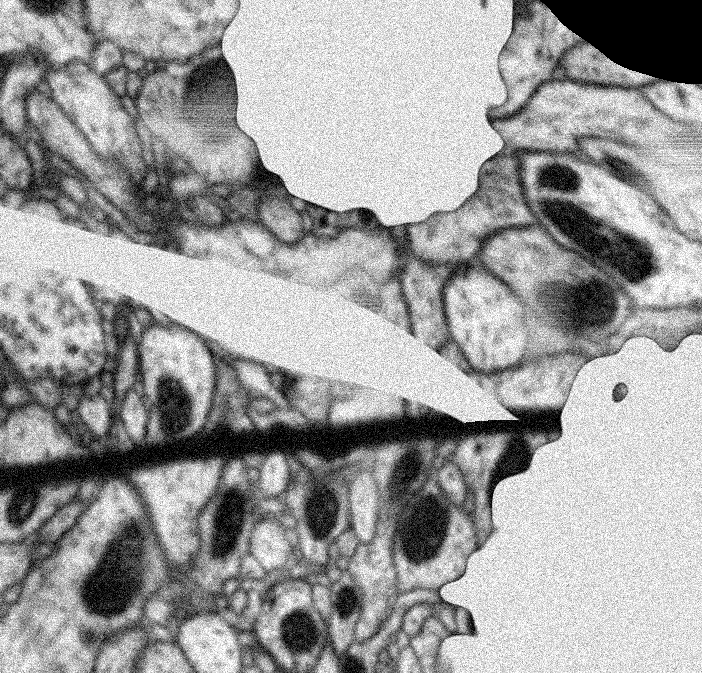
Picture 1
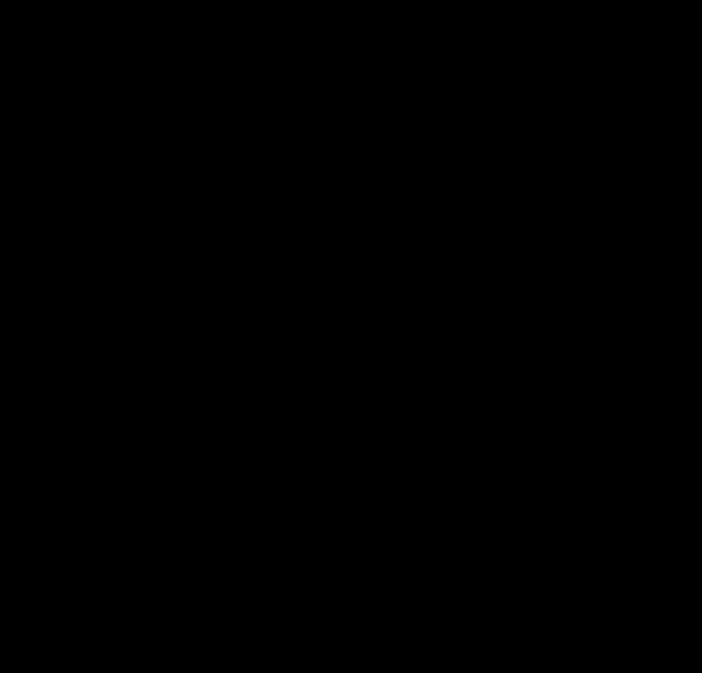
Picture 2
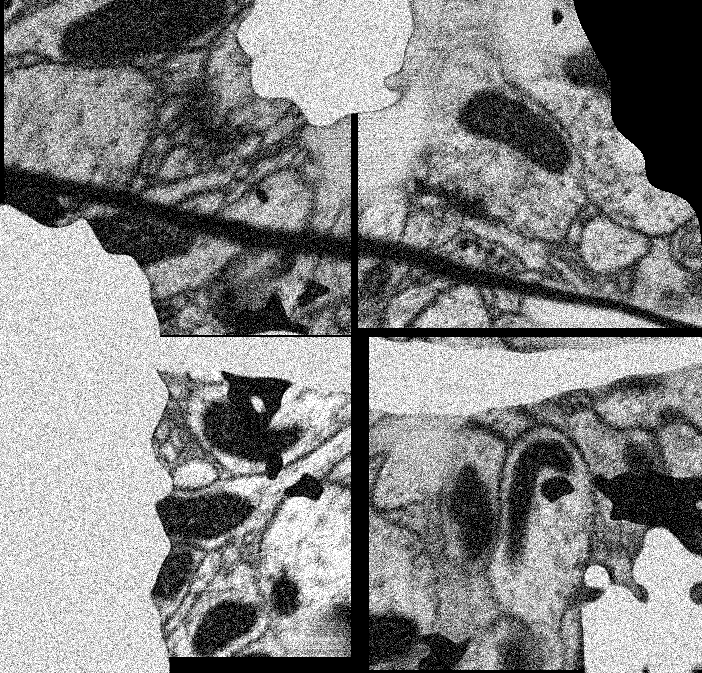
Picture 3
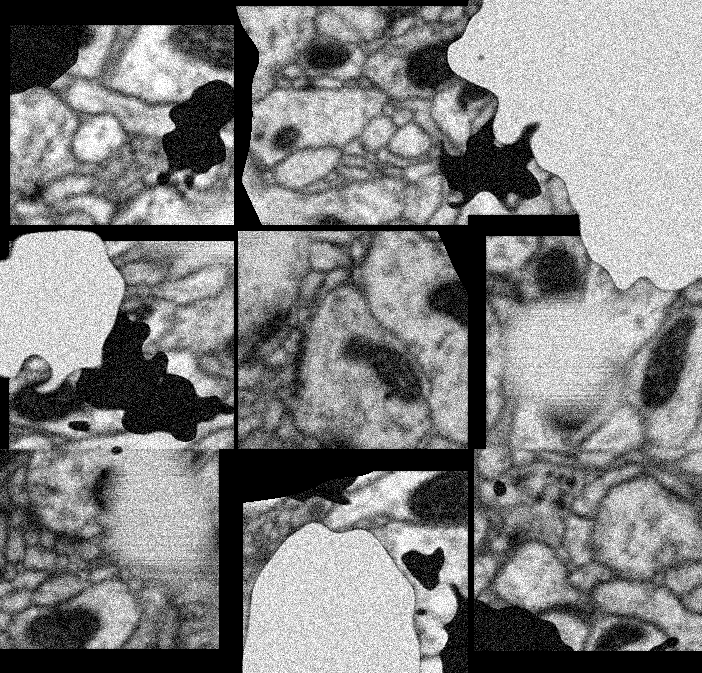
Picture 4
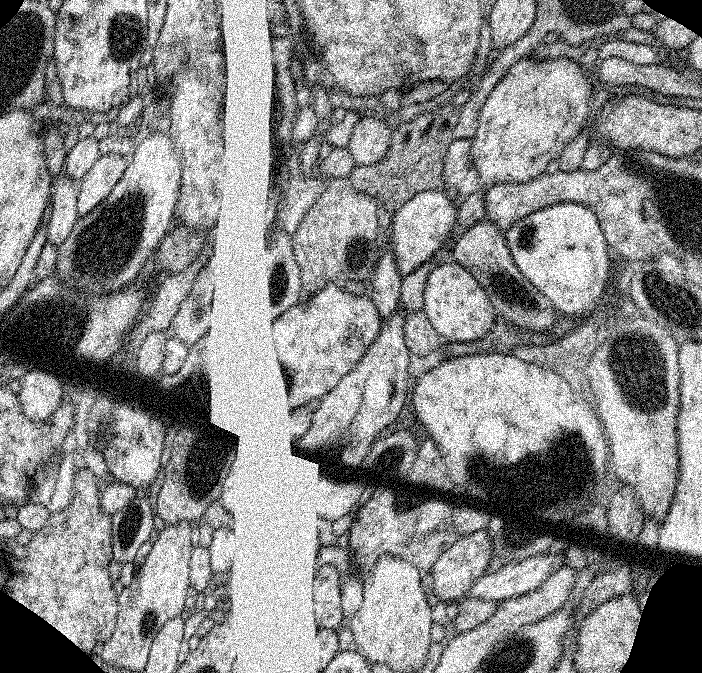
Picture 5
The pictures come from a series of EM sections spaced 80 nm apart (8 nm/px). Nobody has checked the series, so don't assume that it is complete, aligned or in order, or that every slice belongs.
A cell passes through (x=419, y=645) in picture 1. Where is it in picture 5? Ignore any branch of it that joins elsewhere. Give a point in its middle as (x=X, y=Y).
(x=225, y=550)

